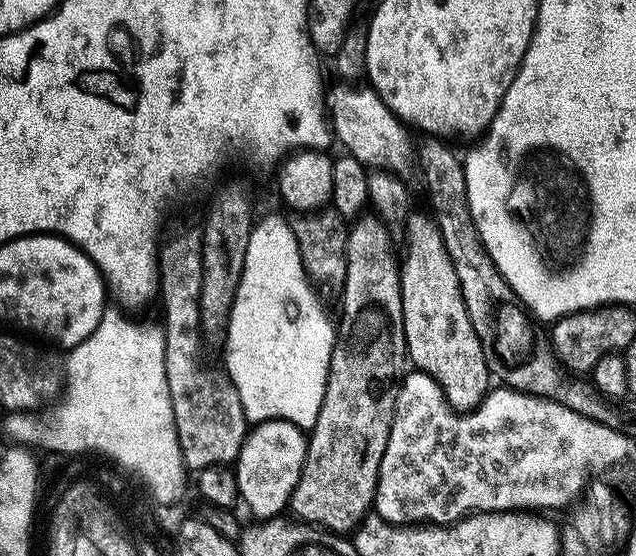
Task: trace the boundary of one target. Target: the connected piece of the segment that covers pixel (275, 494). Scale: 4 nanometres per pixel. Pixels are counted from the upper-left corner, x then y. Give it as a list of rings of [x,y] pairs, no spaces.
[[[270,419],[267,423],[249,428],[237,457],[236,474],[241,502],[244,507],[246,503],[255,520],[272,519],[287,510],[290,494],[296,489],[296,481],[300,481],[306,440],[307,436],[301,427],[283,419]]]

